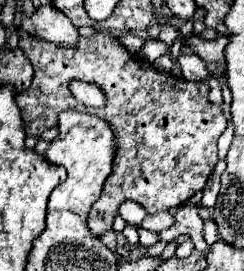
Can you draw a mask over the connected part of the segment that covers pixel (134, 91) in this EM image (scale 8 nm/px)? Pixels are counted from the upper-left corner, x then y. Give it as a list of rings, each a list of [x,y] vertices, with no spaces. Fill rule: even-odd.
[[[22,32],[18,46],[34,66],[32,86],[16,96],[28,136],[40,136],[52,128],[62,110],[90,112],[106,120],[116,132],[112,174],[104,182],[102,196],[88,216],[88,226],[96,236],[112,228],[114,216],[126,200],[134,200],[146,212],[156,214],[184,204],[204,188],[218,162],[216,140],[228,124],[222,108],[208,102],[210,88],[206,82],[188,82],[170,72],[156,70],[142,56],[132,56],[124,50],[110,32],[80,38],[74,48]],[[72,80],[96,84],[106,94],[106,108],[86,108],[76,102],[68,88]]]

